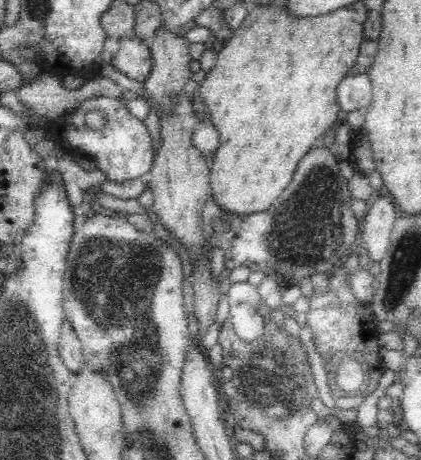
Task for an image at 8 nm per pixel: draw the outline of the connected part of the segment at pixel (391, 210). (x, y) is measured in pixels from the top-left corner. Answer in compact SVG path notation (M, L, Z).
M380 196L366 210L360 221L360 239L358 245L369 253L371 263L380 263L388 250L390 235L395 220L399 216L395 202L391 197Z

